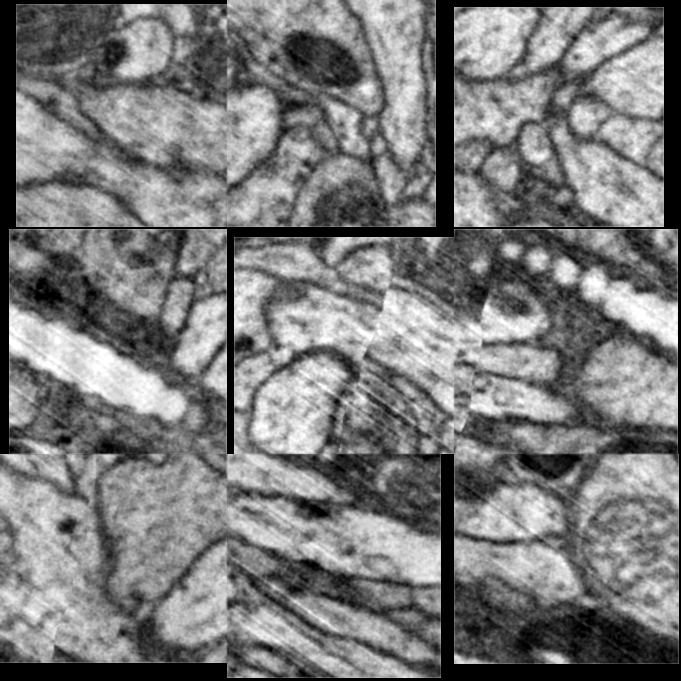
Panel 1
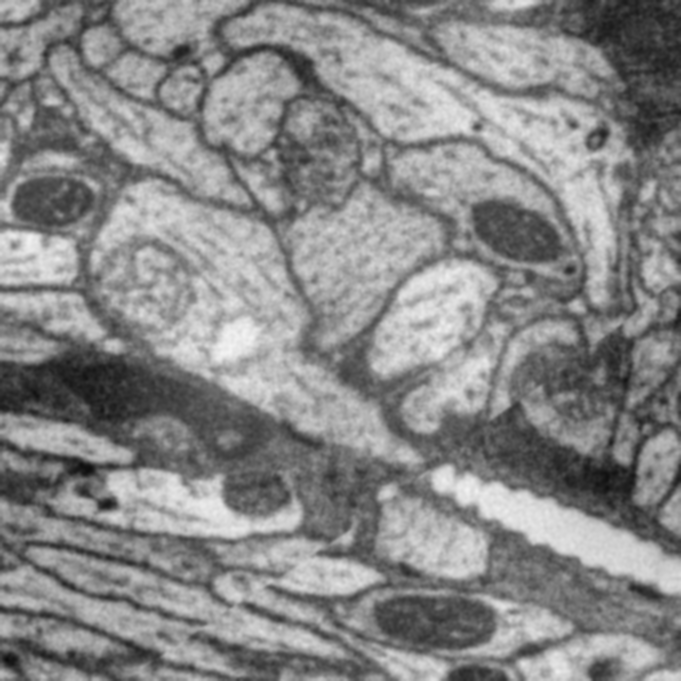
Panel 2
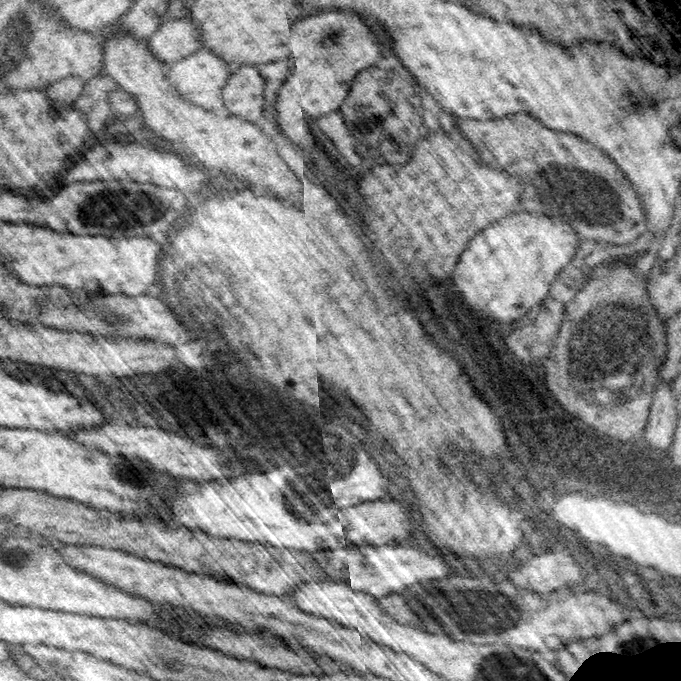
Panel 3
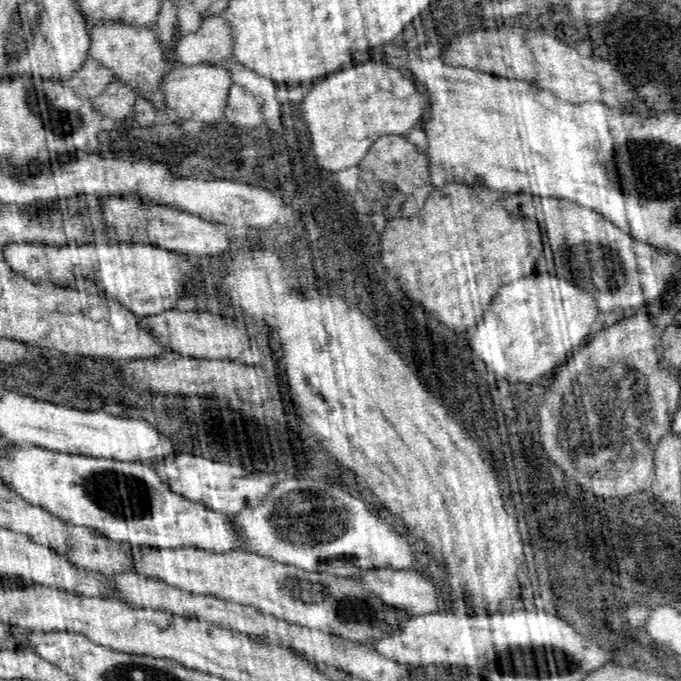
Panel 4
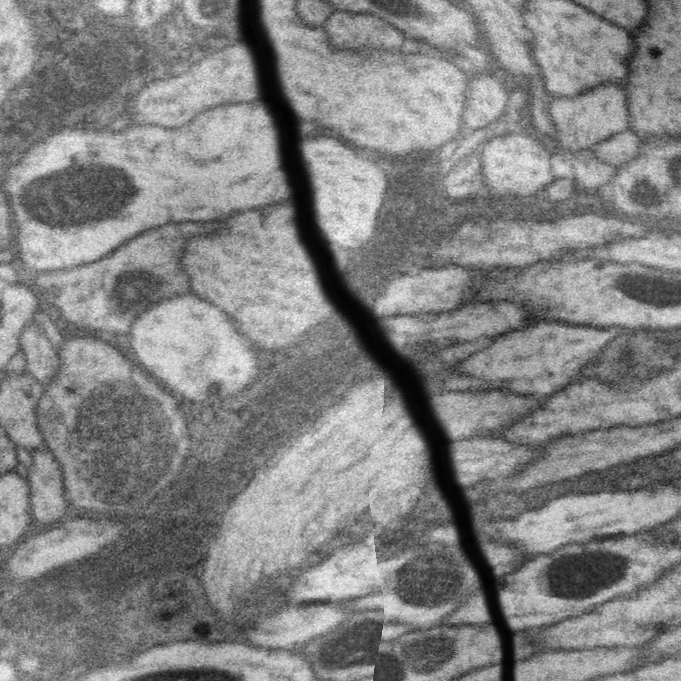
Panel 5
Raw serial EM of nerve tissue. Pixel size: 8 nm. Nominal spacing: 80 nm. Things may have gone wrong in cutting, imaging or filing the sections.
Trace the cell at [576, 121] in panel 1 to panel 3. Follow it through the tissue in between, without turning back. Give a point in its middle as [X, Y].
[176, 40]

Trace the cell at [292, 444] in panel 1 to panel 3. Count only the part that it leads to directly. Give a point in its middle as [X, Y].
[311, 67]

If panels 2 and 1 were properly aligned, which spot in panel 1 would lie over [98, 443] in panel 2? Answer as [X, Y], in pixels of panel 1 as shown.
[346, 489]

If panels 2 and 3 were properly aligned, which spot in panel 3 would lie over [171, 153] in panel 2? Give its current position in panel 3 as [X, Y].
[234, 158]

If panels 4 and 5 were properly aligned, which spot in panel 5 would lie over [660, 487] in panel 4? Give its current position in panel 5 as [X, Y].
[63, 515]

